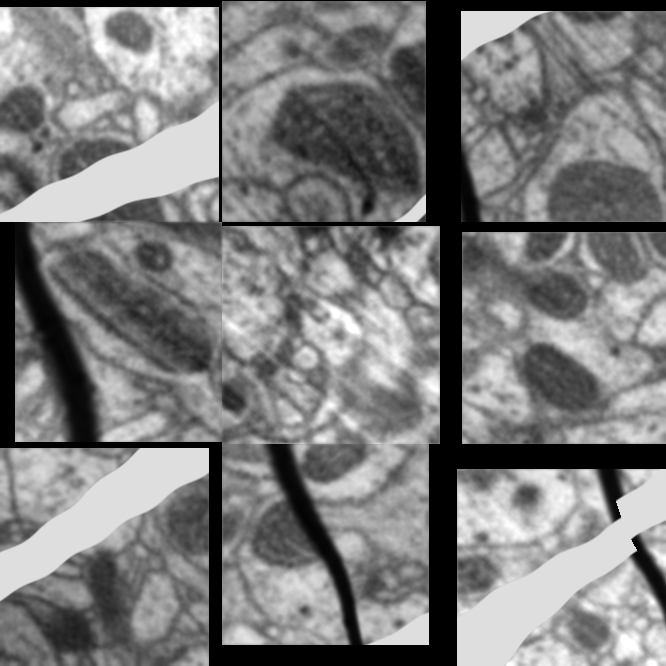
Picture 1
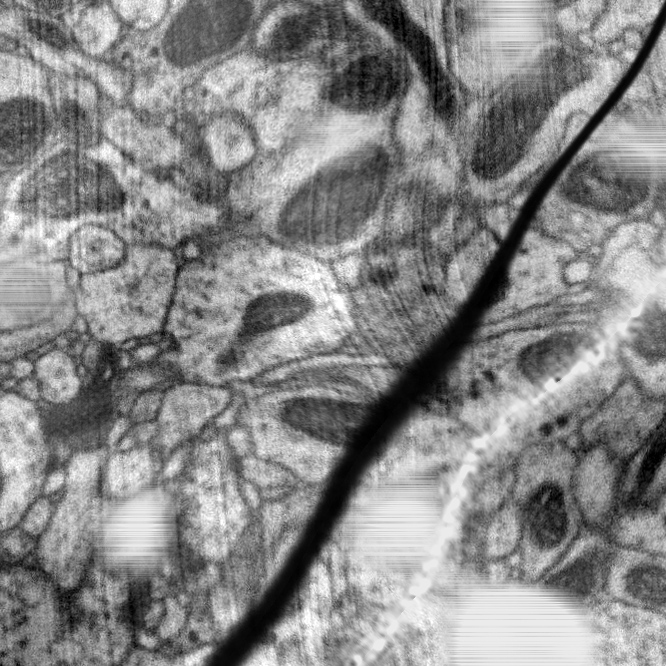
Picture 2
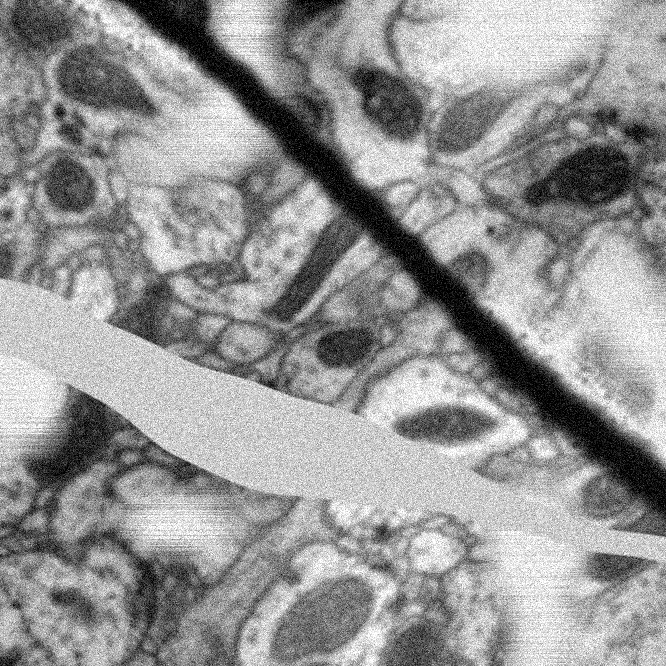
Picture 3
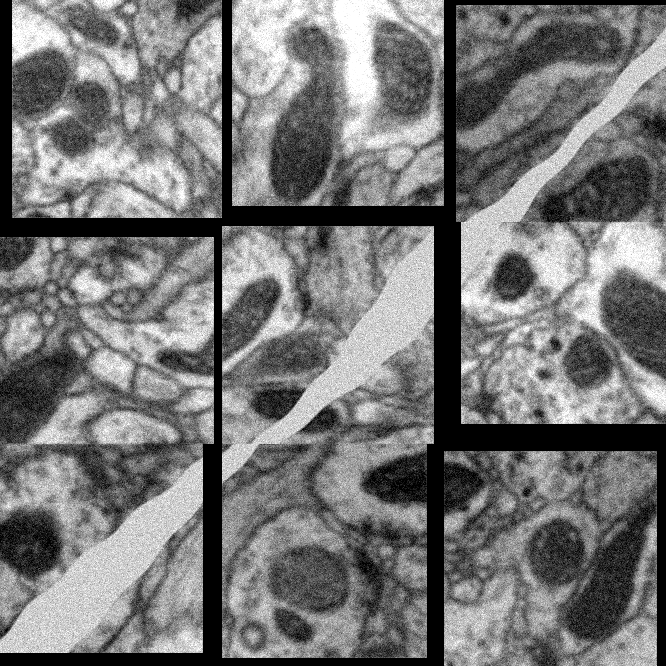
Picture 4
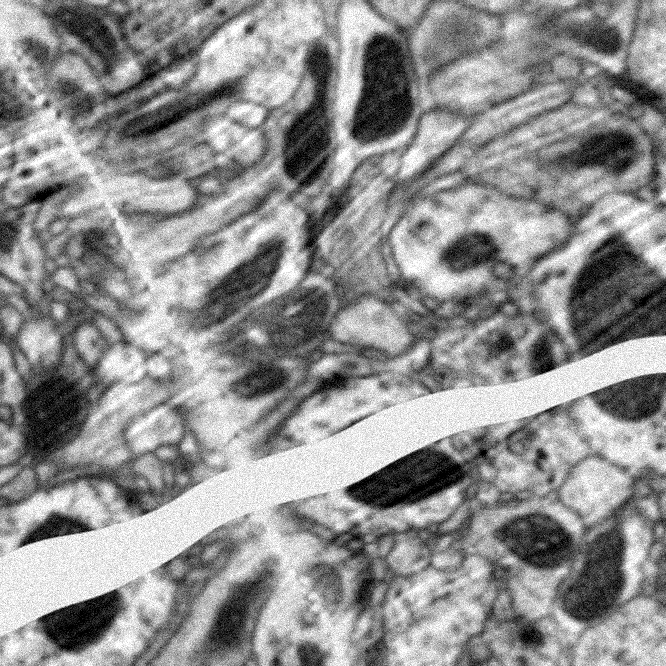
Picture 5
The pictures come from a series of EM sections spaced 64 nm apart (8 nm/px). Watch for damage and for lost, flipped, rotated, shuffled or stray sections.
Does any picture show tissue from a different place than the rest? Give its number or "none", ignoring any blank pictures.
none

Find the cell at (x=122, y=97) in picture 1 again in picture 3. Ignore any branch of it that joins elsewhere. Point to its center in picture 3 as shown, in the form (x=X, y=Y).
(x=400, y=291)

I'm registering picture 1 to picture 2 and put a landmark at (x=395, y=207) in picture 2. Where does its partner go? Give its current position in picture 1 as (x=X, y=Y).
(x=516, y=386)

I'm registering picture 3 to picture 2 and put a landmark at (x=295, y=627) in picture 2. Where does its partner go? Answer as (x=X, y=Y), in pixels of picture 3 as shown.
(x=358, y=651)

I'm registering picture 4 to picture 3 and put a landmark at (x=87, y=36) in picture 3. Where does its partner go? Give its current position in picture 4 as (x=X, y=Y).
(x=70, y=104)

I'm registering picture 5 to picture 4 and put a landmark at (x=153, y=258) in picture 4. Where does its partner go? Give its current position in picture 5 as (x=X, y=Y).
(x=153, y=213)

